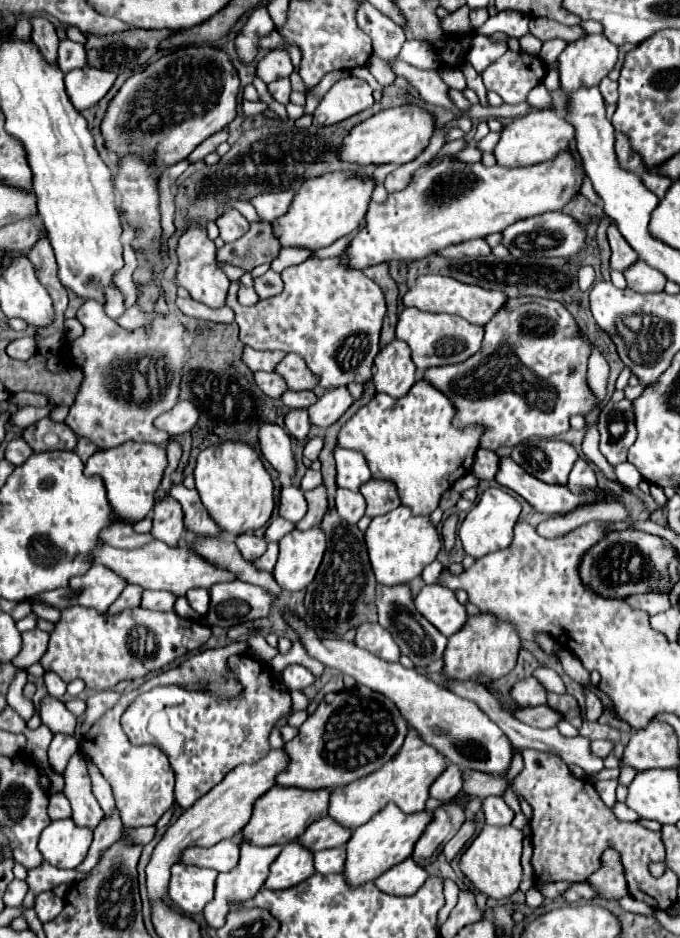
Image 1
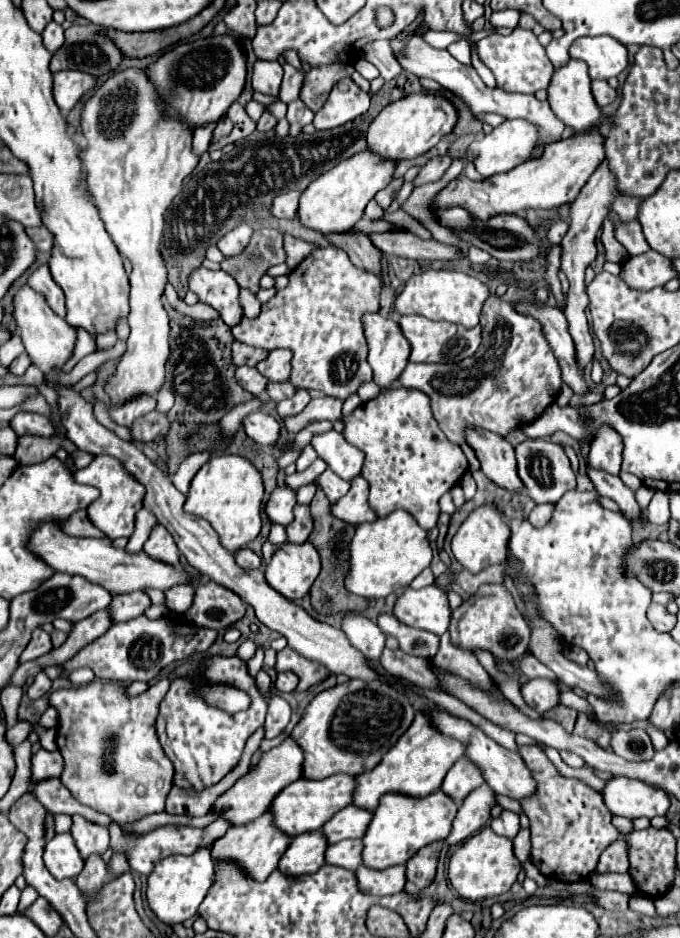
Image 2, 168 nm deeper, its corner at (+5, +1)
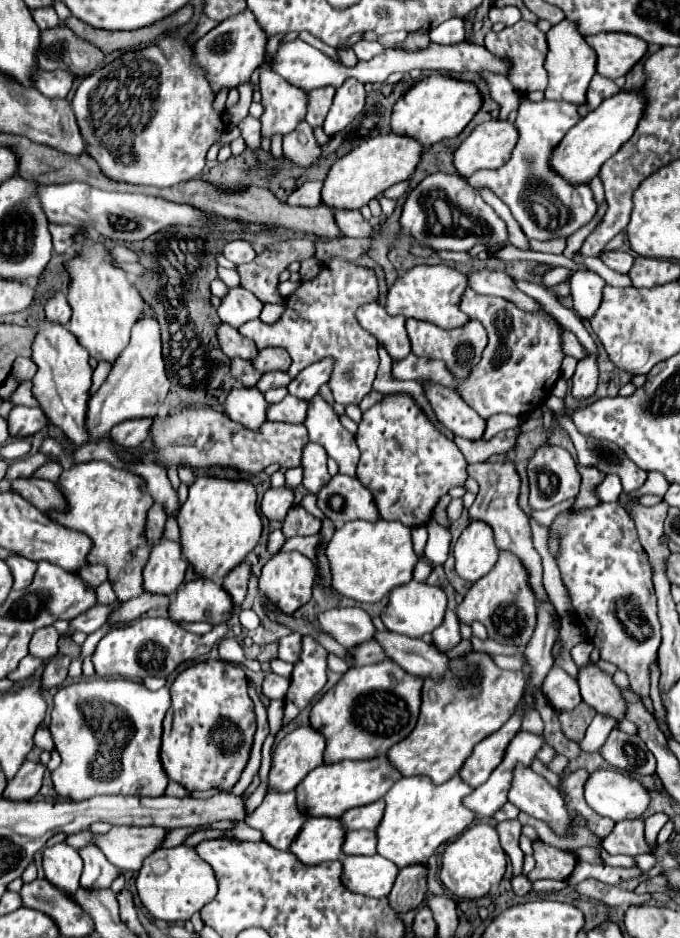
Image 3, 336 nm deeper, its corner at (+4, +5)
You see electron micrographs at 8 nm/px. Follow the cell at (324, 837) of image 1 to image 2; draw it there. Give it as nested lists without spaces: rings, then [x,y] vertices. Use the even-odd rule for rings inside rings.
[[[353,805],[337,811],[323,827],[321,833],[325,835],[327,843],[337,843],[343,839],[361,839],[367,825],[371,821],[371,813],[365,809],[357,809]]]

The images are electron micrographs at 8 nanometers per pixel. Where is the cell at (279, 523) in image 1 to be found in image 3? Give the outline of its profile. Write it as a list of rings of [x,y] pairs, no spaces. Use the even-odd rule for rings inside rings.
[[[272,531],[270,537],[268,537],[268,551],[270,551],[270,555],[276,555],[282,549],[284,541],[286,541],[286,537],[282,535],[282,531]]]

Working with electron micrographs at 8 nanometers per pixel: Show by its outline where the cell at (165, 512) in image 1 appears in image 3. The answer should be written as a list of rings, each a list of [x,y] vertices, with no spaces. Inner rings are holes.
[[[158,541],[158,545],[152,547],[150,559],[144,567],[144,589],[156,595],[174,595],[178,591],[178,587],[184,581],[184,573],[186,573],[186,561],[182,559],[182,551],[180,551],[180,543],[178,541]]]

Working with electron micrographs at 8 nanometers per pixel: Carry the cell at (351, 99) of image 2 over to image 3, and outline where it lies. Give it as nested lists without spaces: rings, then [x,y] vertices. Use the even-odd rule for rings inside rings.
[[[348,79],[342,87],[338,87],[332,109],[324,123],[324,133],[332,137],[334,133],[340,133],[346,125],[350,125],[354,117],[364,109],[364,99],[364,85],[356,79]]]

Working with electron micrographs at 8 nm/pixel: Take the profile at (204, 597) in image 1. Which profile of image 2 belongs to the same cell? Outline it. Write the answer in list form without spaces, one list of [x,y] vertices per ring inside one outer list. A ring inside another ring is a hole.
[[[175,585],[175,587],[167,589],[165,591],[167,609],[171,609],[175,613],[185,613],[189,609],[189,605],[193,603],[193,593],[195,593],[193,585]]]

